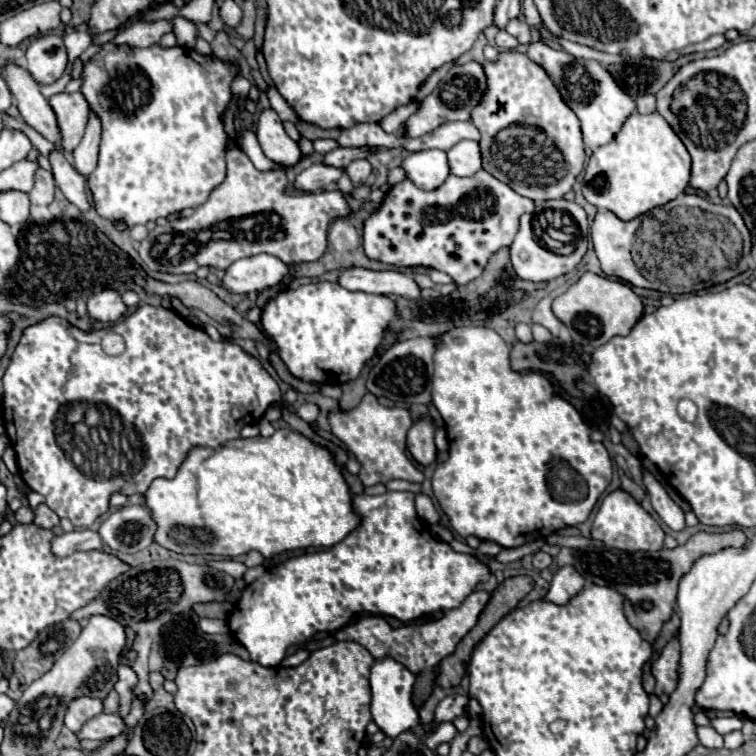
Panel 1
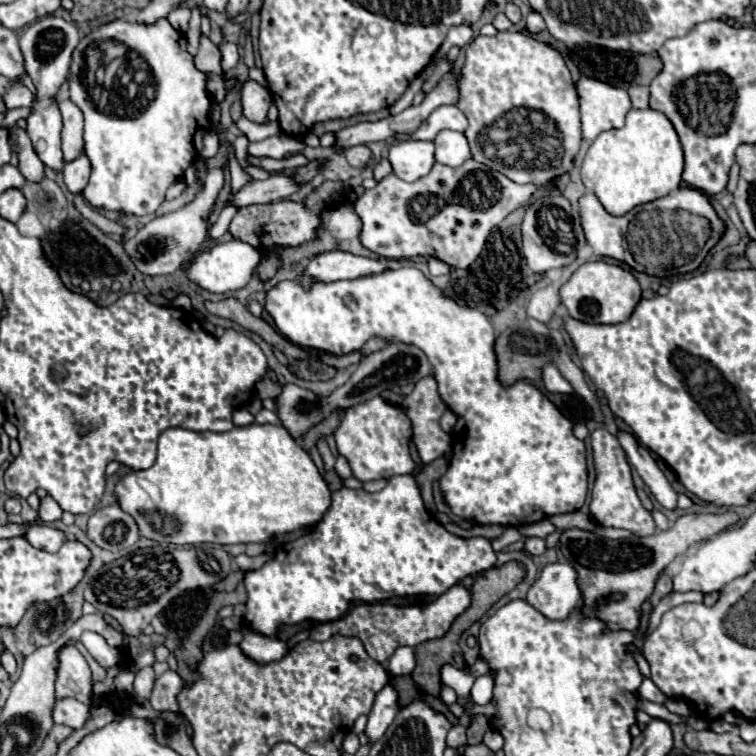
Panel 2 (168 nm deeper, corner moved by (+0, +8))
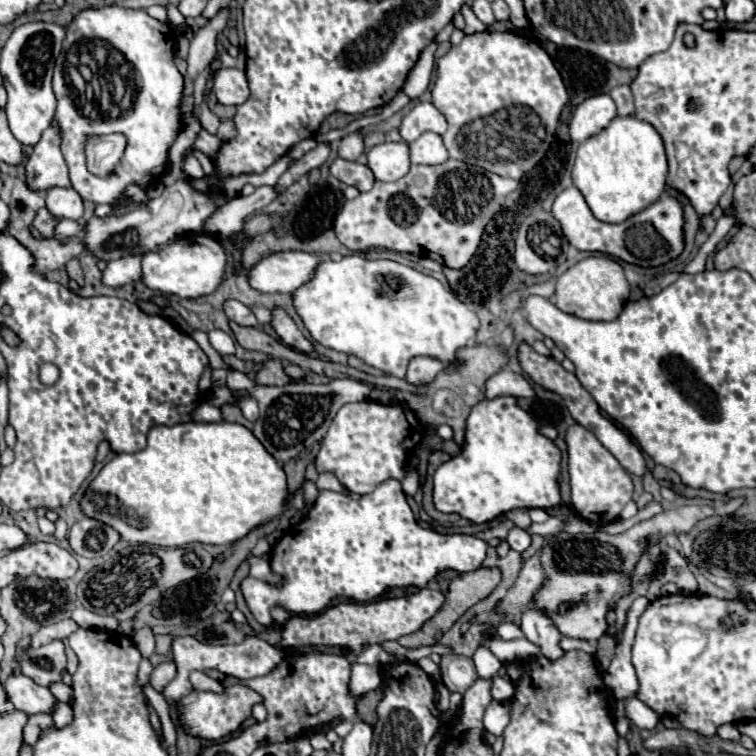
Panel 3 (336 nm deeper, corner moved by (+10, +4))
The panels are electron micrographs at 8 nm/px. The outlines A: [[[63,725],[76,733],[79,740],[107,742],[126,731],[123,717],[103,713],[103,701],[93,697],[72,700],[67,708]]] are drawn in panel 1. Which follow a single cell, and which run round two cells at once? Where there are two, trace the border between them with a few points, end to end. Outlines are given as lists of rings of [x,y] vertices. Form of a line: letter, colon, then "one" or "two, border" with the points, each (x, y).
A: two, border (102, 713), (90, 719), (76, 734)

